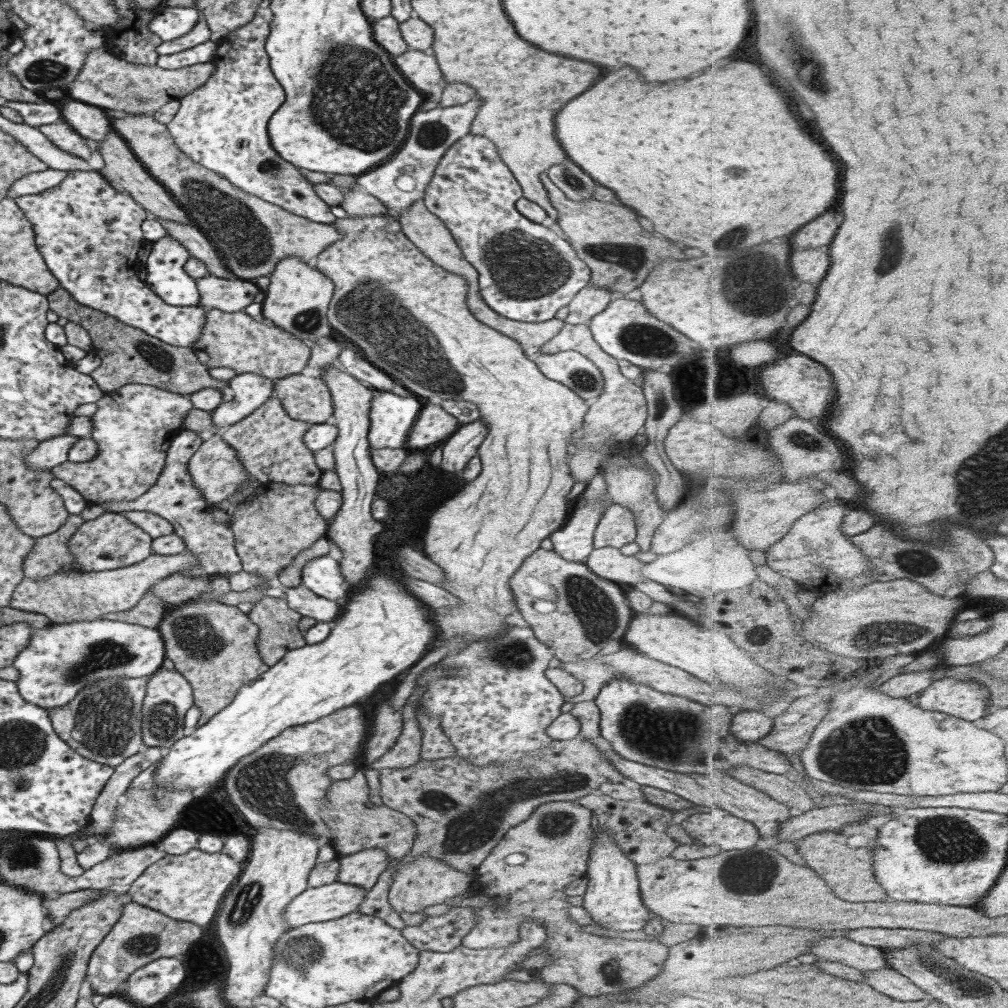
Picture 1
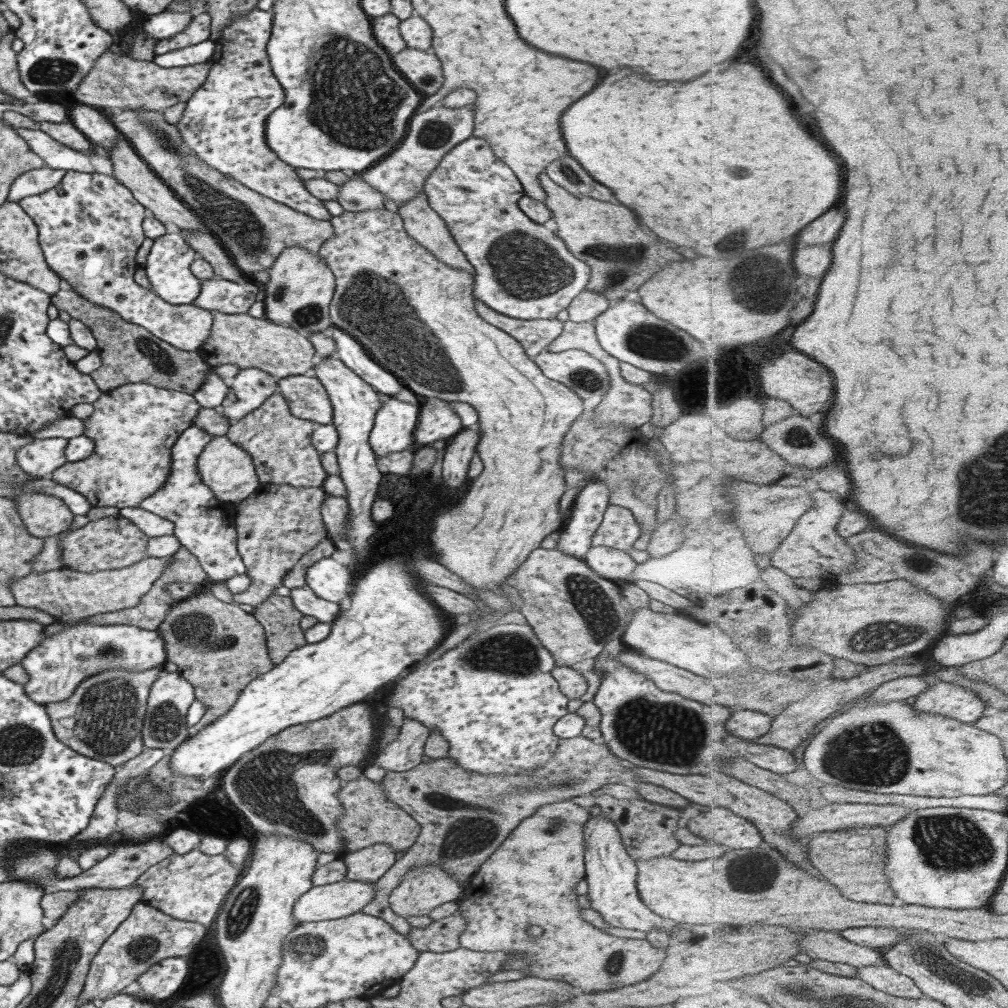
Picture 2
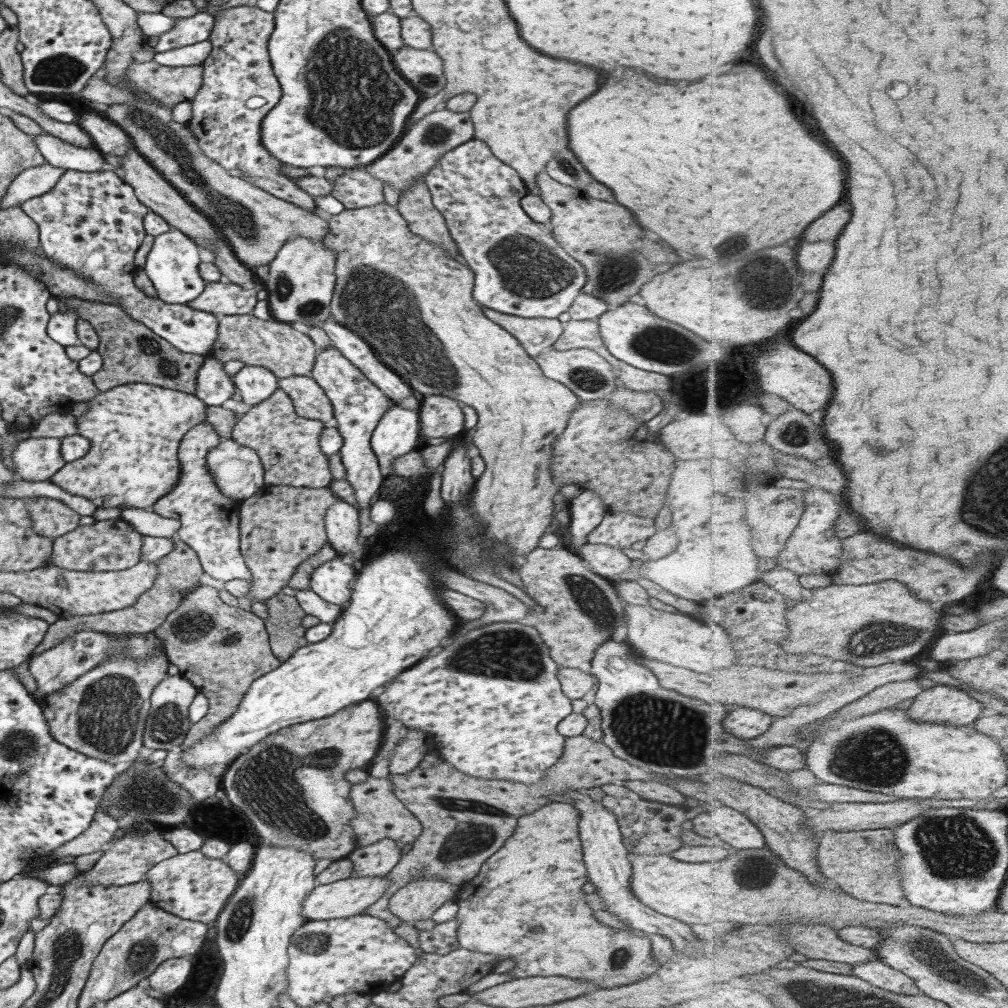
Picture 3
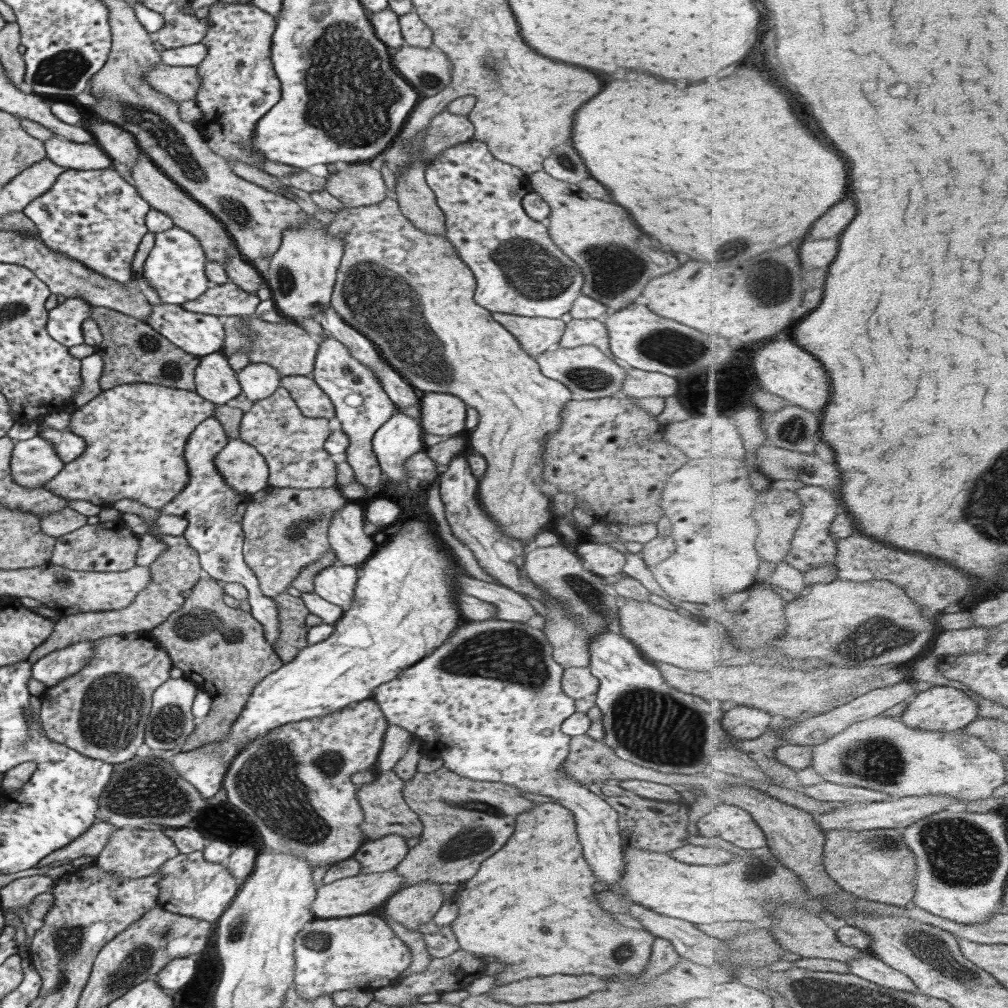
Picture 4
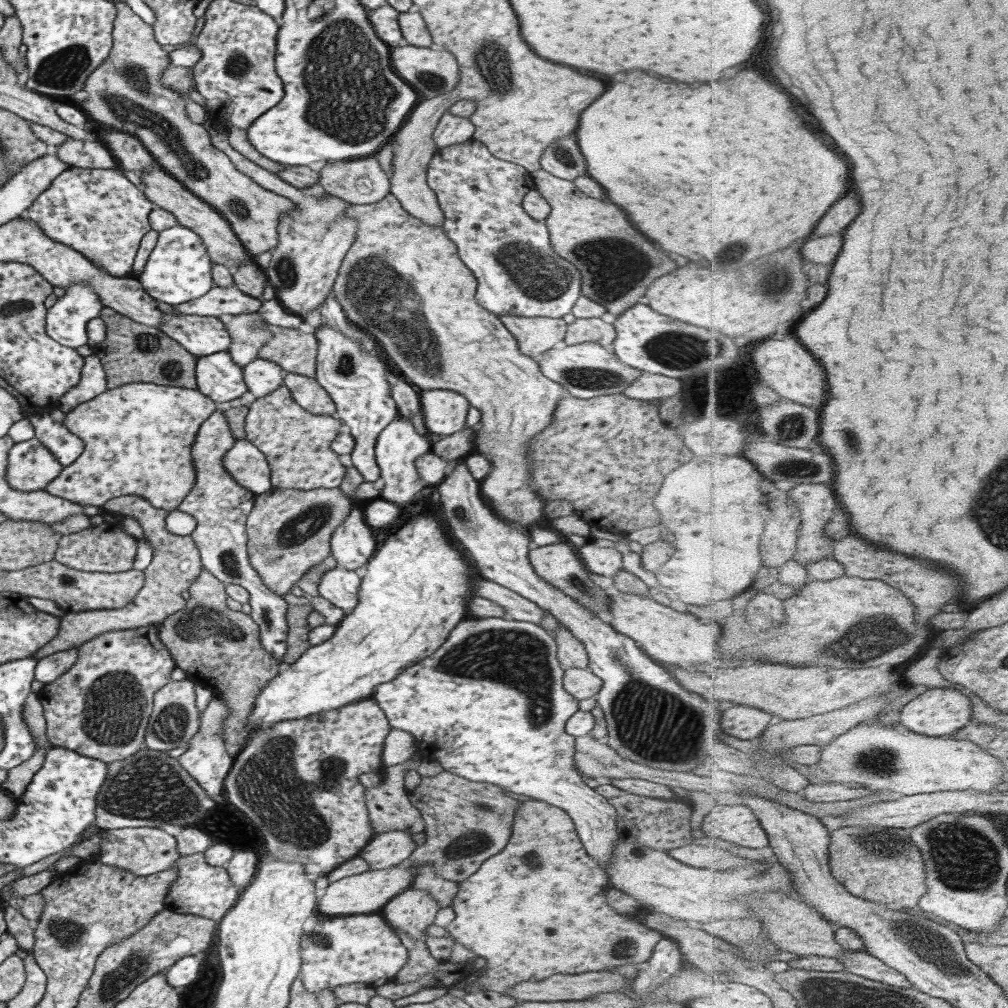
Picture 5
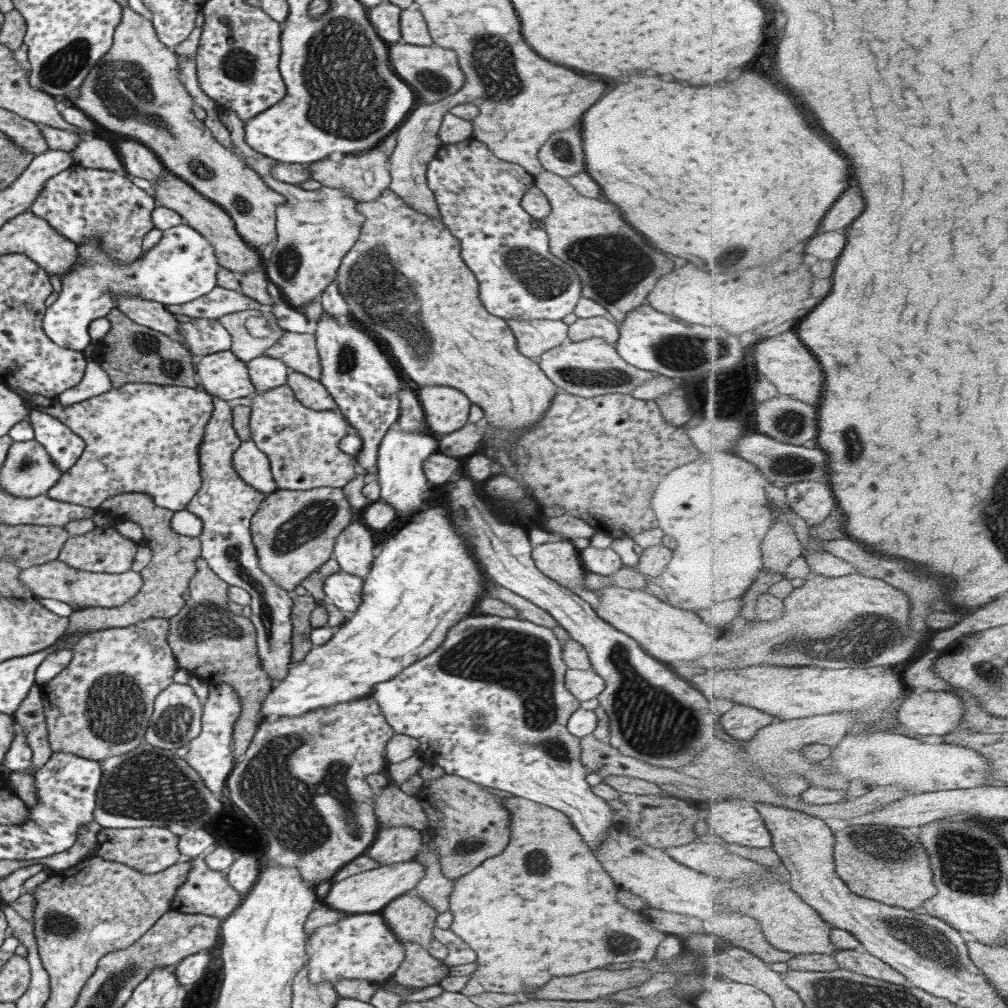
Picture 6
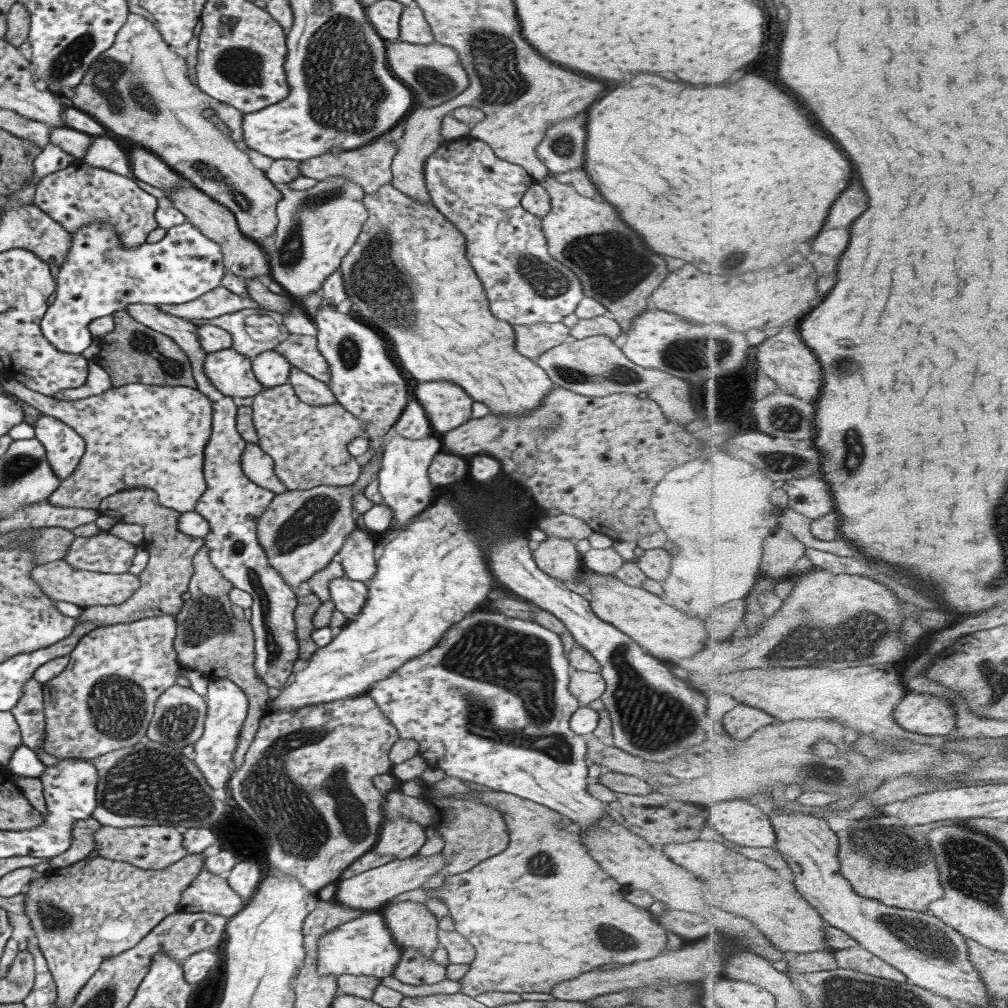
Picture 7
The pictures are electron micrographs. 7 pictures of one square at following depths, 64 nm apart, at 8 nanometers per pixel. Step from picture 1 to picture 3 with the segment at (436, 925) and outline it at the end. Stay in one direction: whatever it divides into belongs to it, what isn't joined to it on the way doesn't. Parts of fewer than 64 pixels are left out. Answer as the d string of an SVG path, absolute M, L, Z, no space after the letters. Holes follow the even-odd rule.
M457 917L448 922L437 924L432 930L419 931L419 948L424 953L432 953L444 956L453 950L460 948L457 939Z

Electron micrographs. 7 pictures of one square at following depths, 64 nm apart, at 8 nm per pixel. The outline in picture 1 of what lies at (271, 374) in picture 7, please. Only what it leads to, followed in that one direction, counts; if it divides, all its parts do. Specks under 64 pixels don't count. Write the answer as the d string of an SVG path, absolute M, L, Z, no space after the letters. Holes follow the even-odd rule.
M253 372L234 375L229 384L234 390L234 398L213 410L213 423L224 429L262 406L274 390L274 381Z

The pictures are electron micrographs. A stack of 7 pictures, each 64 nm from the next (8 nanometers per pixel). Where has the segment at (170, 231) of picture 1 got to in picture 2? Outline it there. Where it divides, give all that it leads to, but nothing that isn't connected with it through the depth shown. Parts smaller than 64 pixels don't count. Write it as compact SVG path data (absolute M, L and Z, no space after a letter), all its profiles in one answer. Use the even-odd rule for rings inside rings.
M178 230L188 244L196 251L204 256L216 274L216 277L228 279L238 284L247 284L253 279L245 276L245 274L233 262L227 250L208 232L200 232L193 230Z

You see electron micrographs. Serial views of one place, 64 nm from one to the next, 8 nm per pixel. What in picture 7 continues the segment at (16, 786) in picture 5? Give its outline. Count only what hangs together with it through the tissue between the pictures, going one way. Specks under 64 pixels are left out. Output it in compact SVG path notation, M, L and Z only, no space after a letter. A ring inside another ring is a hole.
M33 678L24 684L19 704L11 711L21 730L22 742L34 752L43 748L42 734L45 729L42 685Z

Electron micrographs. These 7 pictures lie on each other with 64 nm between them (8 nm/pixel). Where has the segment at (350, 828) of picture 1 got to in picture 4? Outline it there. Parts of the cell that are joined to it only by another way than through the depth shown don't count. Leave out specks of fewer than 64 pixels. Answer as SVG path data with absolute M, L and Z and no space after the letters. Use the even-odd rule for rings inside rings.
M392 770L376 775L370 784L360 785L357 797L364 813L363 830L364 842L376 841L384 836L402 836L409 843L414 843L423 835L423 822L419 816L408 806L402 792L403 779Z

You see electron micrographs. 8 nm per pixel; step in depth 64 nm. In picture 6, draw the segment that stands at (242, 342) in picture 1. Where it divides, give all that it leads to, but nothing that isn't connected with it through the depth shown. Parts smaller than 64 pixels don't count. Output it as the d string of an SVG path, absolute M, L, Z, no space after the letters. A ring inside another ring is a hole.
M285 330L282 338L273 344L264 356L282 360L290 370L316 380L321 379L321 364L314 334Z

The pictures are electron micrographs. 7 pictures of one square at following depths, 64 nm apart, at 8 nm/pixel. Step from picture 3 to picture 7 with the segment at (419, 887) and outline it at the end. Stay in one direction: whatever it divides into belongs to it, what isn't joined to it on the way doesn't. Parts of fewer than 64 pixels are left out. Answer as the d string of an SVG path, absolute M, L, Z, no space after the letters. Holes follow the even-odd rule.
M402 900L383 909L386 927L402 950L413 948L426 957L440 945L439 920L427 909L425 903Z

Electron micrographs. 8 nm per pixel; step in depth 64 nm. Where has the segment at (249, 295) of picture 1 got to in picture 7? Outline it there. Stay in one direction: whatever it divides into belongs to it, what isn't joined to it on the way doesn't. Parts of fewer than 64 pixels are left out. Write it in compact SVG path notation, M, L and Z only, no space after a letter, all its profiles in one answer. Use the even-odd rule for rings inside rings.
M220 285L190 302L184 304L159 304L157 307L166 314L186 320L192 320L192 318L210 320L210 318L218 318L223 314L260 306L250 296L238 296Z

